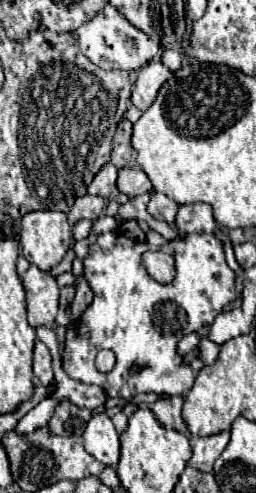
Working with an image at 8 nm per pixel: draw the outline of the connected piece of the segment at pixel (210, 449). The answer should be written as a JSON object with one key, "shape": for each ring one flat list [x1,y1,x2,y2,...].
{"shape":[[222,431,216,435,208,435,208,437,190,437,192,443,192,459,190,459,190,467,204,471,204,473,212,473,212,465,216,461,216,457,220,457,220,453,226,449,230,441,230,433]]}

